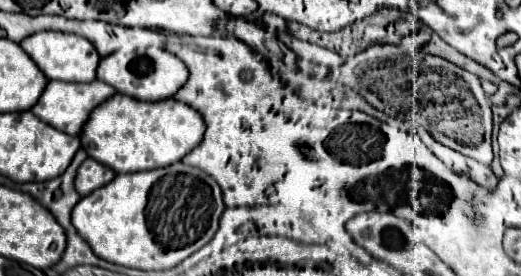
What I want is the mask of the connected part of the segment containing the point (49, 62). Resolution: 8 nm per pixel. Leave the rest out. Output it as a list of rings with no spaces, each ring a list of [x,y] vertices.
[[[37,32],[33,36],[27,36],[25,42],[21,42],[21,48],[35,60],[35,64],[49,80],[93,82],[95,70],[101,60],[97,48],[87,38],[65,34],[65,32]]]

